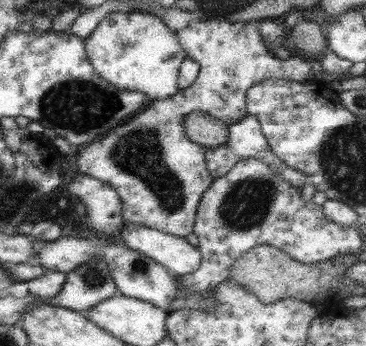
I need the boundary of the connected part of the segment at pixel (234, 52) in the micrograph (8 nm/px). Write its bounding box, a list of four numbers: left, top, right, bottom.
[76,21,314,239]

